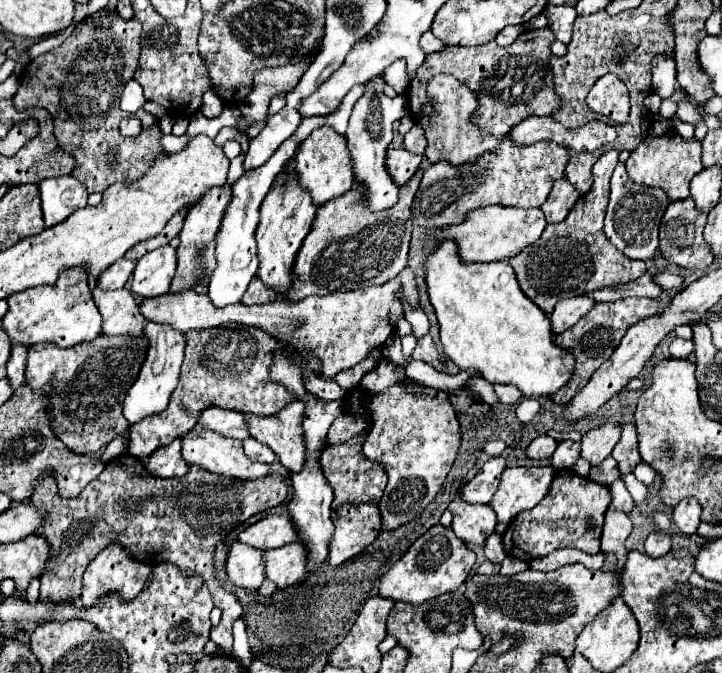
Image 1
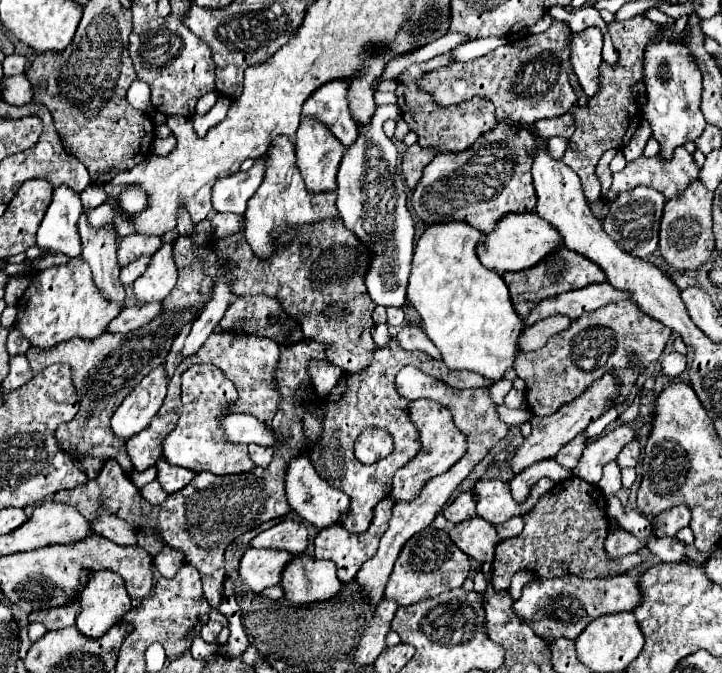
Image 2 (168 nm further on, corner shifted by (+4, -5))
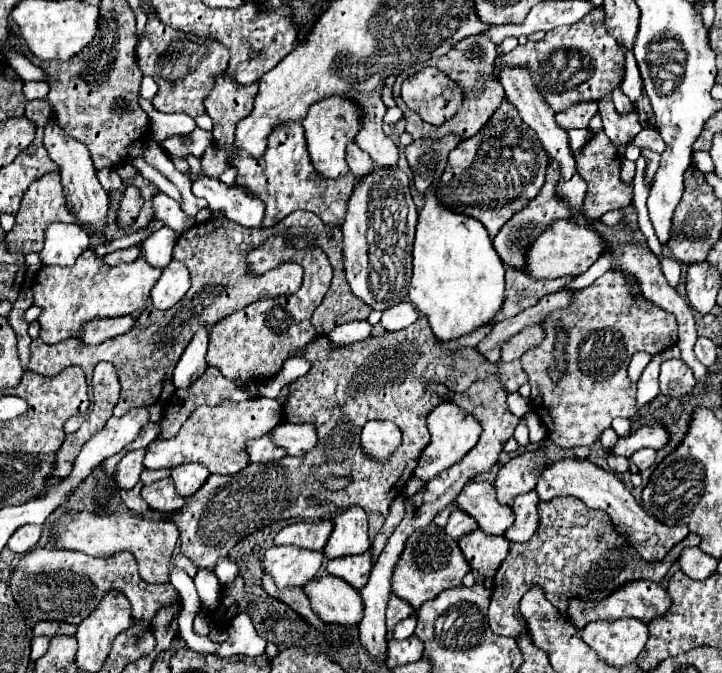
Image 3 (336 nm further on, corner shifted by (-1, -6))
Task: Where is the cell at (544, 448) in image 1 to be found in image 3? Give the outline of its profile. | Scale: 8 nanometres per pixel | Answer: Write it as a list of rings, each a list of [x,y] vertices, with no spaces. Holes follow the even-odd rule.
[[[535,490],[531,494],[521,494],[519,498],[515,498],[513,502],[513,514],[515,514],[515,522],[505,530],[505,536],[511,542],[527,542],[535,530],[537,530],[537,494]]]

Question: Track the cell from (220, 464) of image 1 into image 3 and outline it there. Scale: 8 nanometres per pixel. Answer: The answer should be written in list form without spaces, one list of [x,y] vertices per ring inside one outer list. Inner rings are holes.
[[[253,398],[247,402],[221,402],[219,406],[201,406],[181,426],[175,438],[157,438],[145,448],[143,466],[149,470],[175,468],[187,462],[199,462],[209,466],[211,474],[237,474],[249,462],[243,450],[247,438],[259,438],[269,434],[281,420],[281,406],[277,400]]]

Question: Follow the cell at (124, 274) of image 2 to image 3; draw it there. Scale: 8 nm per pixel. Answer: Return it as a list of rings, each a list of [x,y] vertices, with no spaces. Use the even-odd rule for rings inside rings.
[[[163,226],[161,230],[157,230],[153,236],[149,236],[143,242],[143,250],[145,250],[145,258],[151,266],[157,268],[165,268],[171,262],[171,252],[177,240],[177,232]]]

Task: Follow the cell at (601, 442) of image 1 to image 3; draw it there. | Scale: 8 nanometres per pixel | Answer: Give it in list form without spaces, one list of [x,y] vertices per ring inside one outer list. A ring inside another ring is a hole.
[[[649,424],[649,426],[641,426],[639,430],[635,430],[629,438],[619,440],[617,446],[611,450],[611,454],[629,458],[633,452],[637,452],[641,448],[661,450],[663,446],[667,446],[667,442],[669,442],[667,428],[661,424]]]

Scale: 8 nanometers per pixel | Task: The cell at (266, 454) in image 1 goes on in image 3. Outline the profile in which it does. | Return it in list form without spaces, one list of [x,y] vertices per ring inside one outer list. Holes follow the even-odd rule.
[[[261,436],[255,440],[247,440],[247,456],[249,462],[267,462],[267,460],[281,460],[287,452],[273,444],[271,436]]]

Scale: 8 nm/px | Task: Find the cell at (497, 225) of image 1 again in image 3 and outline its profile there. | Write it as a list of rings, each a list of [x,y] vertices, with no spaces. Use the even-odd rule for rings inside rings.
[[[573,220],[553,222],[531,246],[527,258],[527,274],[533,278],[561,278],[561,276],[579,276],[603,254],[603,238],[599,232],[579,226]]]

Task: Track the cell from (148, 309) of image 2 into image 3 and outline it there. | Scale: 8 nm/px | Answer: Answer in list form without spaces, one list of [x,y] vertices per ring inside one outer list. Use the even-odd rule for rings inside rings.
[[[95,318],[89,320],[87,324],[83,324],[83,332],[77,336],[77,340],[85,342],[87,346],[97,346],[103,344],[109,338],[121,336],[127,330],[131,330],[131,326],[135,324],[135,318]]]

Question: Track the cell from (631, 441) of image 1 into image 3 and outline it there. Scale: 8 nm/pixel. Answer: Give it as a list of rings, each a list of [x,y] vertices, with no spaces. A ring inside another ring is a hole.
[[[643,448],[643,450],[639,450],[639,452],[635,452],[633,456],[631,456],[631,460],[633,460],[633,464],[637,466],[637,470],[639,472],[643,472],[643,470],[647,470],[649,466],[653,466],[653,462],[655,462],[655,450],[651,450],[651,448]]]

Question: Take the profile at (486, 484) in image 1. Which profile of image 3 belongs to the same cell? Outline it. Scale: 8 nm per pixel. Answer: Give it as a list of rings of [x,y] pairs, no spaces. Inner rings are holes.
[[[453,510],[451,516],[449,516],[449,522],[445,526],[445,532],[453,538],[453,540],[459,540],[461,536],[473,532],[477,526],[475,526],[475,520],[473,518],[467,518],[467,514],[463,514],[461,510]]]

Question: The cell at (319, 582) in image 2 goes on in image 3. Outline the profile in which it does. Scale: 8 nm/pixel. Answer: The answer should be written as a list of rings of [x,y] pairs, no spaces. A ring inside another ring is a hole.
[[[325,576],[311,580],[305,586],[305,594],[311,600],[311,608],[329,624],[359,626],[363,618],[361,594],[347,586],[341,578]]]

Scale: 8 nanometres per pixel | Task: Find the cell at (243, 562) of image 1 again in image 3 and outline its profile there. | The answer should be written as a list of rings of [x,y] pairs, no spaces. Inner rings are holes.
[[[275,546],[267,550],[263,568],[269,572],[279,588],[305,586],[315,578],[323,564],[323,552],[295,546]]]

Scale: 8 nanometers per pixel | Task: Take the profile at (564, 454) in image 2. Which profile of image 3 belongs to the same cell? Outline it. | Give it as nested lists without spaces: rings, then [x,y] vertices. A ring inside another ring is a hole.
[[[619,272],[603,274],[591,286],[575,292],[571,304],[563,310],[553,310],[541,324],[545,338],[533,350],[521,356],[523,370],[531,384],[531,406],[543,420],[549,440],[561,448],[593,446],[599,434],[611,426],[613,418],[633,418],[635,384],[627,376],[629,360],[635,352],[657,354],[677,342],[677,320],[641,294],[633,294],[631,284]],[[565,324],[571,334],[569,370],[557,384],[547,376],[553,350],[553,328]]]

